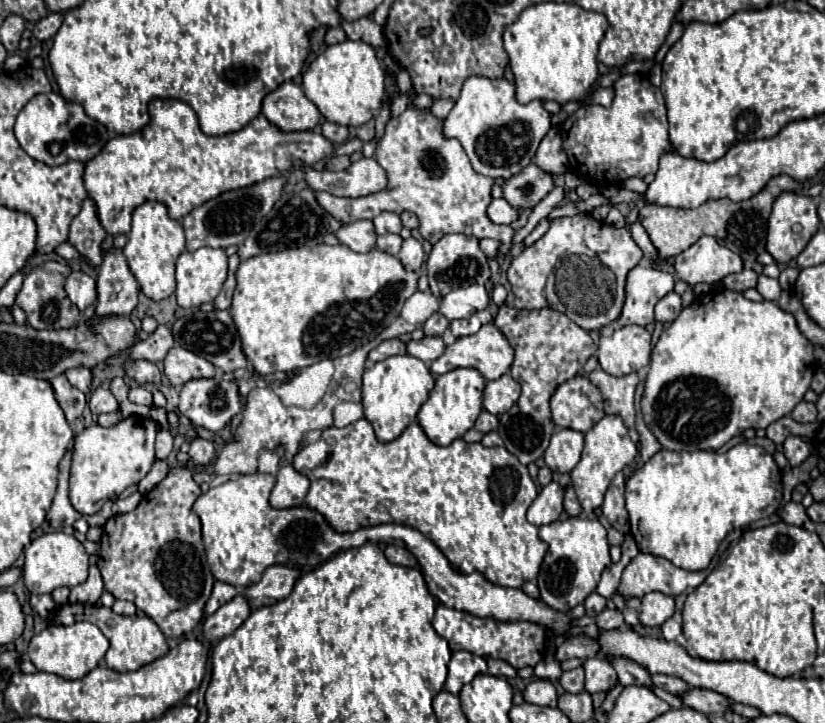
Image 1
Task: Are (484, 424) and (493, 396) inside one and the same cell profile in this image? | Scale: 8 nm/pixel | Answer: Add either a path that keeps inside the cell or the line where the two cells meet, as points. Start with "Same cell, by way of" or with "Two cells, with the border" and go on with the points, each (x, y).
Two cells, with the border (483, 410), (489, 411), (490, 413), (493, 413), (494, 415), (498, 416)

